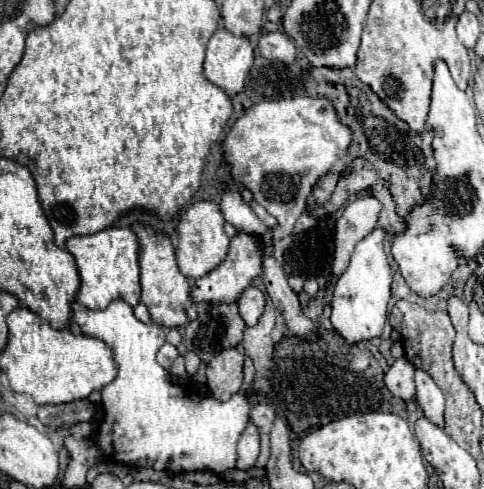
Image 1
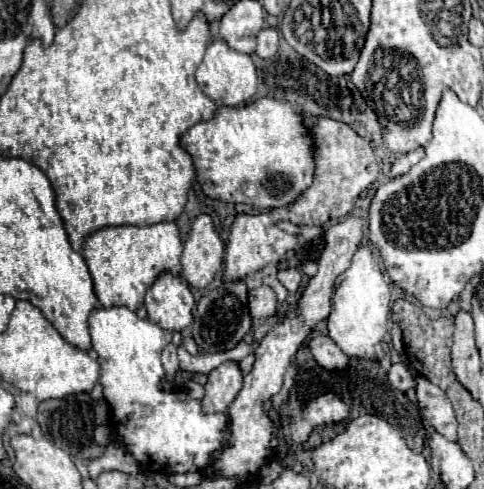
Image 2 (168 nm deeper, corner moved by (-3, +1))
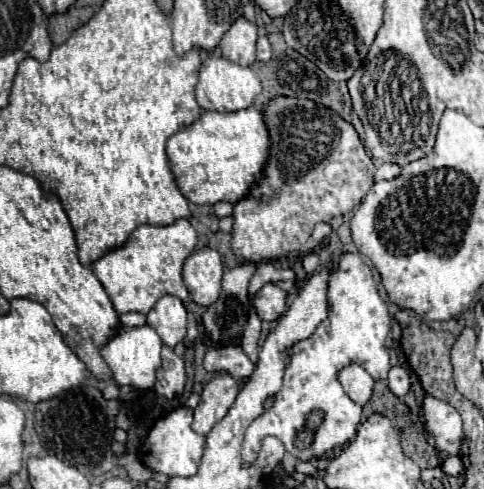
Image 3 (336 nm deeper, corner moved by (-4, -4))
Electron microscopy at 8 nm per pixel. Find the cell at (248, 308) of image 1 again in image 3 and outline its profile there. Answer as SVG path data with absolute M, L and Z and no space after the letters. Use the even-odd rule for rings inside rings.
M264 284L256 292L252 304L262 320L276 320L286 312L286 292L276 284Z

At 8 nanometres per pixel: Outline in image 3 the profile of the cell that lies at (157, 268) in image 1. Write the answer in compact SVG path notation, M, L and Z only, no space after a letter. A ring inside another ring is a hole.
M166 294L148 312L148 324L168 348L174 348L186 338L186 308L176 296Z

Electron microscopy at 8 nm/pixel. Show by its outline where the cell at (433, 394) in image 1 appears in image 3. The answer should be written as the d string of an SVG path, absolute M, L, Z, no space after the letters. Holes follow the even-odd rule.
M426 396L424 398L426 428L436 440L436 448L448 456L458 456L464 440L461 415L454 406L444 400Z

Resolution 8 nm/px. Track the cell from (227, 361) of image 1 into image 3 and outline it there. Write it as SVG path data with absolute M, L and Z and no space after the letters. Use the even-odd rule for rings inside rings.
M220 374L210 380L200 396L200 404L194 408L192 430L208 434L216 422L220 422L238 396L238 384L230 374Z

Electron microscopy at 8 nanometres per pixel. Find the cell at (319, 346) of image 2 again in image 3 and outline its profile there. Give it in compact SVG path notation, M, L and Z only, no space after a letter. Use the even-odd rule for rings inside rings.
M350 364L350 366L340 370L338 378L340 378L340 384L344 386L344 392L350 396L352 402L364 406L370 400L372 388L374 388L374 380L362 366Z

